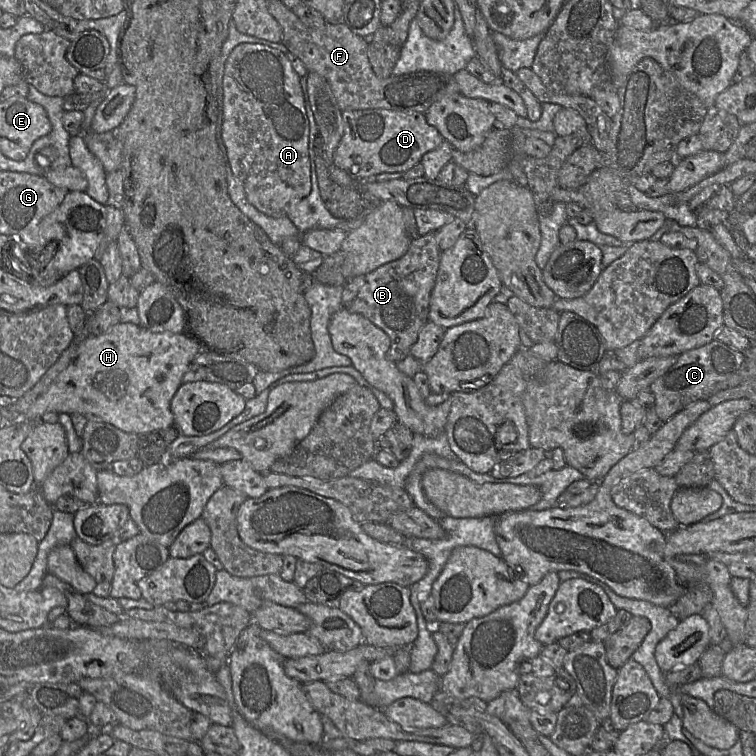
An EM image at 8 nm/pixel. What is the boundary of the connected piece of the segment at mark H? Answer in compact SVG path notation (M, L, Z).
M117 323L101 335L77 339L76 343L76 357L28 408L24 414L27 421L41 422L41 417L48 412L79 413L88 421L109 423L137 435L174 426L171 400L202 345L184 333L152 332L133 323Z

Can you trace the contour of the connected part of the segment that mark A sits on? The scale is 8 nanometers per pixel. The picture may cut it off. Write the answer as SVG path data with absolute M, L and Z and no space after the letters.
M261 44L237 45L224 64L222 139L228 162L233 175L242 183L247 200L260 212L272 217L287 215L292 203L311 192L310 126L300 79L286 54Z

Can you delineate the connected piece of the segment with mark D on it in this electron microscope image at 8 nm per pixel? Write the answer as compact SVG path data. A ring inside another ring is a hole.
M387 109L342 111L343 136L334 153L334 164L356 180L374 180L381 173L404 172L423 155L439 147L444 139L428 124L425 113Z

